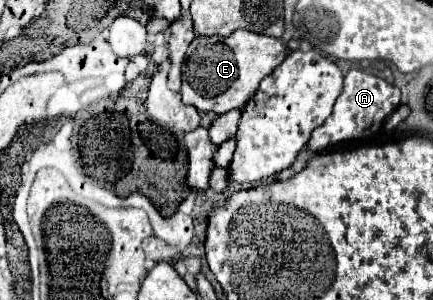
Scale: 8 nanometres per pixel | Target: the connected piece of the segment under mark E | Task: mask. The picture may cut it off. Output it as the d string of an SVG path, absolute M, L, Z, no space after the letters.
M237 30L233 32L229 38L223 40L213 40L213 38L201 38L197 36L185 56L185 70L183 70L183 86L181 86L181 96L183 102L197 108L199 112L213 112L217 116L233 110L233 108L243 108L247 104L247 100L251 100L259 88L259 82L275 70L275 66L279 66L285 56L289 54L287 44L283 44L277 38L269 38L269 36L261 36L261 34L253 34L249 30Z

